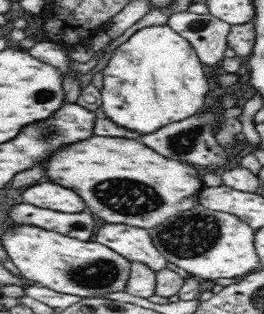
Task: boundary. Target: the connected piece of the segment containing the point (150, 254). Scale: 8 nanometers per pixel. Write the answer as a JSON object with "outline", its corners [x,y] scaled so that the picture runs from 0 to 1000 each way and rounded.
{"outline":[[[402,710],[360,742],[360,768],[424,793],[492,838],[534,838],[572,854],[587,876],[633,854],[636,834],[580,783],[553,729]]]}

